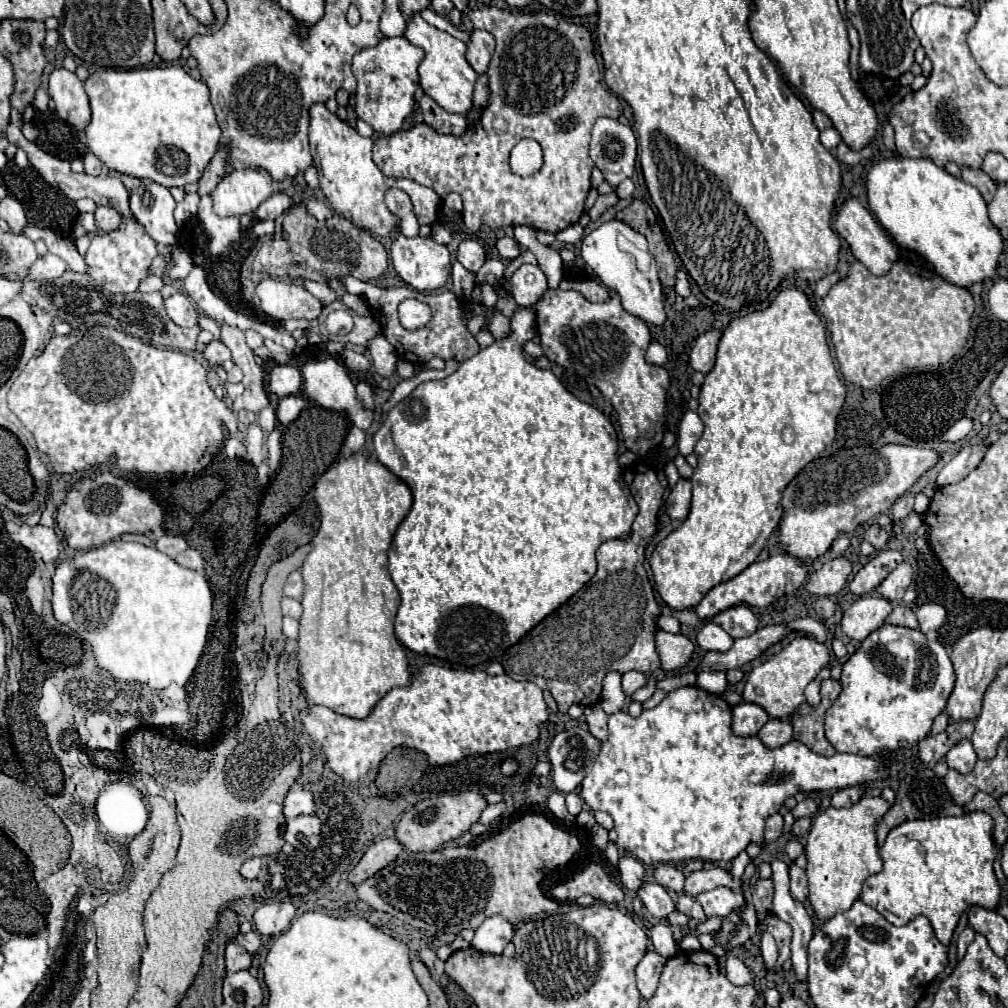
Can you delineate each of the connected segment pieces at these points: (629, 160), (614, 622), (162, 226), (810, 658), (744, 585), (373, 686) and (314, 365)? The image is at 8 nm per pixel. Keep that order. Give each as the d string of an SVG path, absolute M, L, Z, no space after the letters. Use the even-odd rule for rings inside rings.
M599 118L593 126L591 160L611 186L617 186L635 172L635 134L631 126L613 118Z
M635 464L625 470L625 476L639 506L633 534L627 540L603 542L597 550L597 574L503 656L505 672L513 680L529 680L541 690L549 690L559 712L567 712L571 704L597 704L601 700L603 678L609 672L625 674L637 670L649 676L659 668L655 632L659 630L657 620L661 608L645 570L643 552L649 540L657 534L665 490L657 480L655 470L645 464ZM629 474L633 474L631 484Z
M141 182L129 192L129 204L135 220L161 246L177 242L177 224L173 220L175 200L171 192L157 182Z
M797 634L787 646L783 646L781 652L777 652L775 656L767 658L763 664L751 670L743 688L743 702L763 706L771 718L787 720L795 712L795 708L801 702L805 702L805 686L815 680L823 666L827 666L829 658L831 650L827 648L827 644L817 642L811 634Z
M779 552L769 556L765 562L753 562L749 568L745 568L739 576L715 586L713 590L707 592L707 596L695 606L695 612L699 618L711 620L715 614L723 612L725 608L737 606L737 604L747 604L753 608L767 608L787 592L795 592L807 578L809 574L809 564L799 560L797 556L789 552Z
M353 454L349 458L339 458L335 460L329 470L325 474L319 476L317 484L315 484L315 502L319 506L321 512L321 528L317 532L317 536L313 538L313 550L311 554L305 558L303 566L301 566L301 574L305 580L305 594L301 600L303 606L303 616L299 620L299 640L297 640L297 668L299 668L299 686L301 690L307 694L307 702L309 704L317 704L317 706L327 706L337 714L343 716L353 716L353 718L365 718L369 716L369 712L373 712L377 700L381 700L381 696L385 696L385 692L389 692L395 686L407 686L411 684L411 672L409 672L409 660L401 648L401 644L397 642L395 634L393 634L393 620L399 608L399 592L387 572L387 548L391 544L391 538L399 526L399 522L405 518L405 514L409 512L411 504L413 504L413 494L409 490L409 486L399 478L393 476L393 472L389 472L389 468L385 468L379 460L371 460L367 454Z
M329 358L329 360L321 362L321 364L319 364L319 362L307 362L307 364L301 368L301 374L303 374L303 378L305 378L305 390L307 390L307 394L309 394L319 406L323 406L323 408L327 408L327 410L345 412L345 414L349 416L349 420L351 420L357 428L361 428L361 430L369 430L369 428L371 428L371 424L373 424L373 420L375 420L375 410L367 410L367 408L363 406L361 398L359 398L357 392L355 392L355 386L353 386L351 378L347 376L347 370L345 370L341 364L337 364L337 360Z

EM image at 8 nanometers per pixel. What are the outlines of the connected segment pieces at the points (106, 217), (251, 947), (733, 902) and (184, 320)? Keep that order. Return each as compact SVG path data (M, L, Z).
M99 206L95 210L95 222L97 222L97 228L103 230L103 232L109 232L109 230L115 230L119 224L121 224L121 212L117 212L117 208L109 208L109 206Z
M251 930L249 934L239 934L235 938L235 942L241 944L249 954L255 954L259 950L259 946L261 946L261 934L255 932L255 930Z
M719 886L709 892L701 892L697 896L697 902L703 906L707 916L721 916L721 918L731 914L733 910L739 910L745 904L741 894L735 894L731 888L725 886Z
M177 292L171 298L167 298L165 310L177 326L195 326L197 324L197 308L195 308L193 300L189 300L189 296L183 292Z

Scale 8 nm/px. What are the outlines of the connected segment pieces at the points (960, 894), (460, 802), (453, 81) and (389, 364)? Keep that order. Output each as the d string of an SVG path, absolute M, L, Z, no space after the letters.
M985 812L899 824L881 846L883 870L863 882L861 900L895 926L923 914L931 920L937 938L949 944L961 914L969 906L979 904L993 910L999 904L1001 890L993 872L997 846L991 832L993 818Z
M465 790L465 792L443 792L435 798L423 800L407 810L399 824L397 824L397 840L409 852L433 852L457 840L479 820L481 812L487 808L487 800L479 790Z
M413 14L413 18L407 22L405 38L411 44L425 50L425 58L418 67L419 82L421 82L423 92L431 96L447 112L467 114L467 110L471 108L471 94L477 80L477 72L465 60L465 50L467 50L465 42L427 24L419 14Z
M377 334L375 338L369 340L367 350L369 350L371 358L373 358L373 366L375 366L377 374L389 378L395 372L395 364L399 360L395 348L385 340L383 334Z

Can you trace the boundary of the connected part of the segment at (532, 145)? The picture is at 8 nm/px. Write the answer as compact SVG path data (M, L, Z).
M521 140L513 150L511 150L511 170L519 176L529 176L537 172L543 164L543 154L541 146L535 140Z

